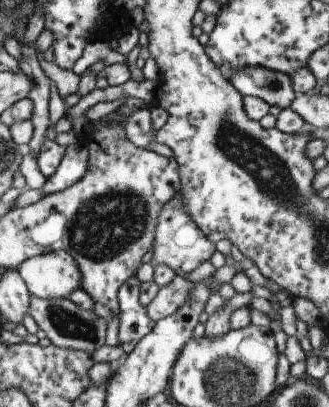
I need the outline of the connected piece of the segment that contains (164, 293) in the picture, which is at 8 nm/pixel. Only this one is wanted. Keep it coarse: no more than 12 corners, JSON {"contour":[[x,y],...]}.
{"contour":[[176,275],[146,307],[156,323],[174,314],[197,284]]}

